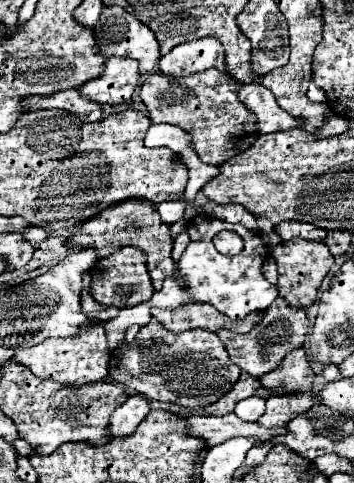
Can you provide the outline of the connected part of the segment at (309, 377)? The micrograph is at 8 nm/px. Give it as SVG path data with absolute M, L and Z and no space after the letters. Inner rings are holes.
M296 348L286 354L280 370L274 370L260 378L260 384L270 390L284 392L310 392L314 386L314 370L306 358L304 348Z

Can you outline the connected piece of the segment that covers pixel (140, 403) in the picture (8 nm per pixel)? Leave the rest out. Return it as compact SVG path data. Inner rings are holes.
M130 396L122 406L118 406L118 410L114 410L114 414L110 416L110 426L108 426L108 434L110 438L126 438L130 434L134 434L134 430L138 428L138 424L150 414L150 406L148 400L142 396Z

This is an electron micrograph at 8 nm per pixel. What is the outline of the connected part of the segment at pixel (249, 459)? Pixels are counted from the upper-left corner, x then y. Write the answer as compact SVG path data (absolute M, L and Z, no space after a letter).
M268 442L268 444L264 444L264 446L260 446L260 444L254 446L254 448L248 452L244 464L248 464L248 466L256 466L256 464L260 464L260 460L264 460L264 456L270 452L270 448L274 448L272 442Z

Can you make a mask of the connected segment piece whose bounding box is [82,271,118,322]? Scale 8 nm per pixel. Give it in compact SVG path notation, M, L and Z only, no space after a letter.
M84 272L83 287L86 287L82 290L82 310L84 310L84 314L90 316L90 318L94 318L94 320L98 320L98 322L106 322L110 318L116 318L118 316L118 308L114 308L114 306L102 306L102 304L94 302L94 298L90 294L90 283L90 272Z

